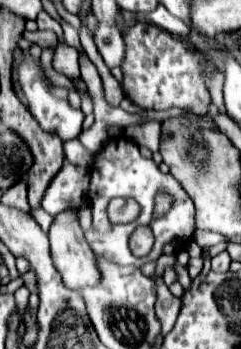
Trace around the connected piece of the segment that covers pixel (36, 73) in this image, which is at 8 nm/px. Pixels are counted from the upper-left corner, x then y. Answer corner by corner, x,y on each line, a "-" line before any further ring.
23,53
23,61
21,61
19,69
17,69
17,79
19,79
19,85
21,85
27,101
29,101
29,111
33,113
33,117
39,121
39,125
41,125
45,131
55,133
55,135
61,137
63,141
79,137
79,133
81,133
81,123
83,123
83,119
85,119
83,111
81,111
81,109
71,109
67,101
57,99
57,97
51,95
51,91
49,91
49,79
47,79
47,75
43,73
41,63
35,63
29,53

